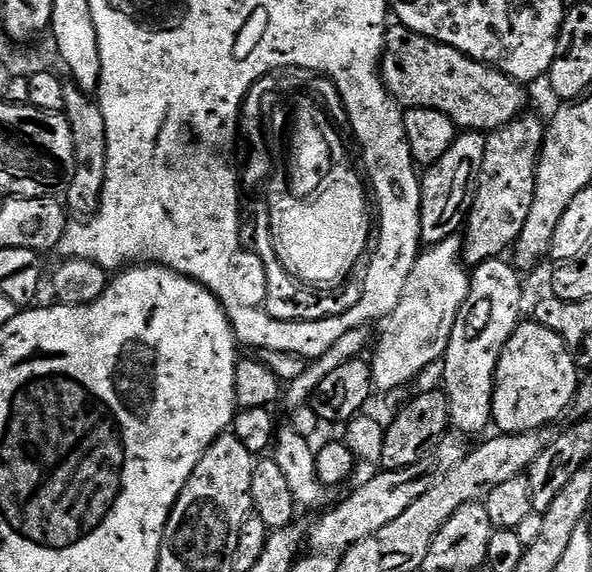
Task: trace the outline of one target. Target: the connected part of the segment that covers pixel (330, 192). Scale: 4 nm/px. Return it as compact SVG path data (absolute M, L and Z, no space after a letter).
M337 163L332 166L330 172L323 179L322 185L313 194L296 197L285 187L278 193L268 194L271 235L275 251L278 253L279 263L301 283L314 281L317 285L338 284L337 286L340 286L355 267L355 261L370 248L369 209L371 213L371 201L367 196L366 182L363 180L362 174L358 173L349 165Z

